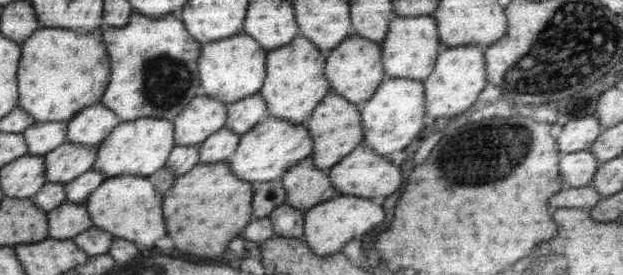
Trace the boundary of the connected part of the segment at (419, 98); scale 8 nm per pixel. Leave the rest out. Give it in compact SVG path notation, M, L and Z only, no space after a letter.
M385 78L373 96L361 104L361 124L364 132L363 142L376 154L387 156L395 150L403 150L413 142L425 124L425 93L422 81L406 78Z

